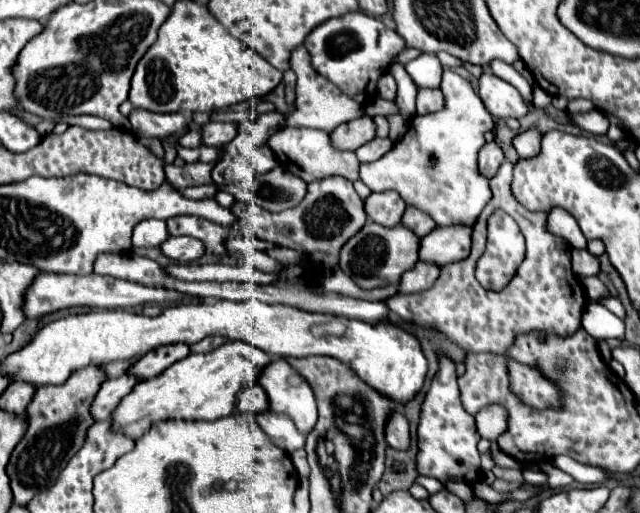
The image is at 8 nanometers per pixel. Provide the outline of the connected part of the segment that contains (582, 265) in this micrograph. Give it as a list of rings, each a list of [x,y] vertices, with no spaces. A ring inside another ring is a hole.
[[[571,249],[571,261],[573,261],[573,273],[577,277],[599,273],[599,259],[591,257],[585,249]]]

